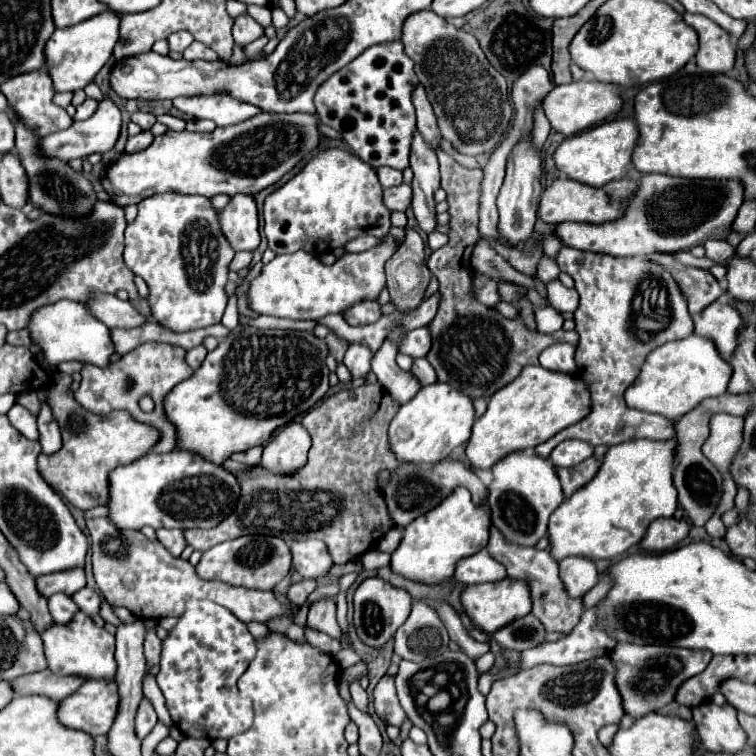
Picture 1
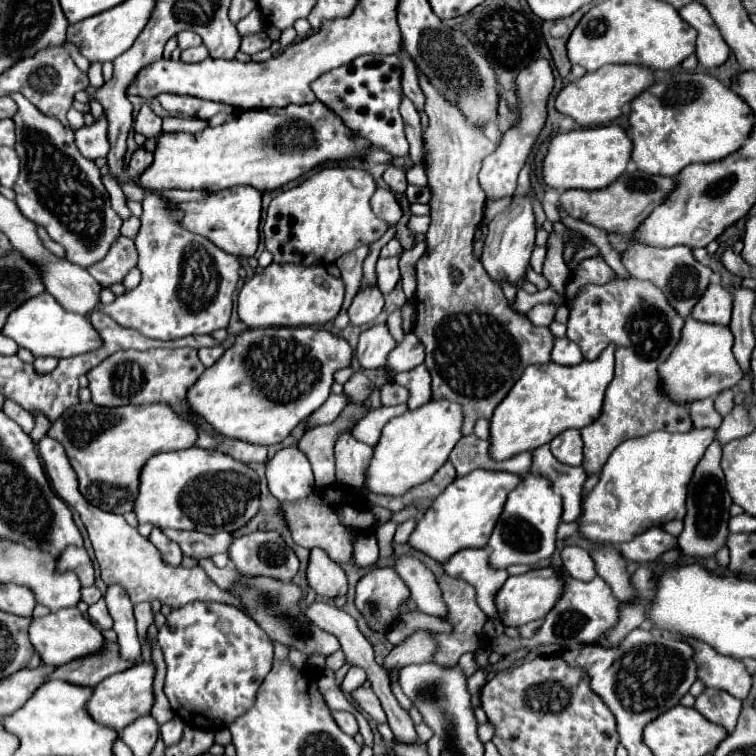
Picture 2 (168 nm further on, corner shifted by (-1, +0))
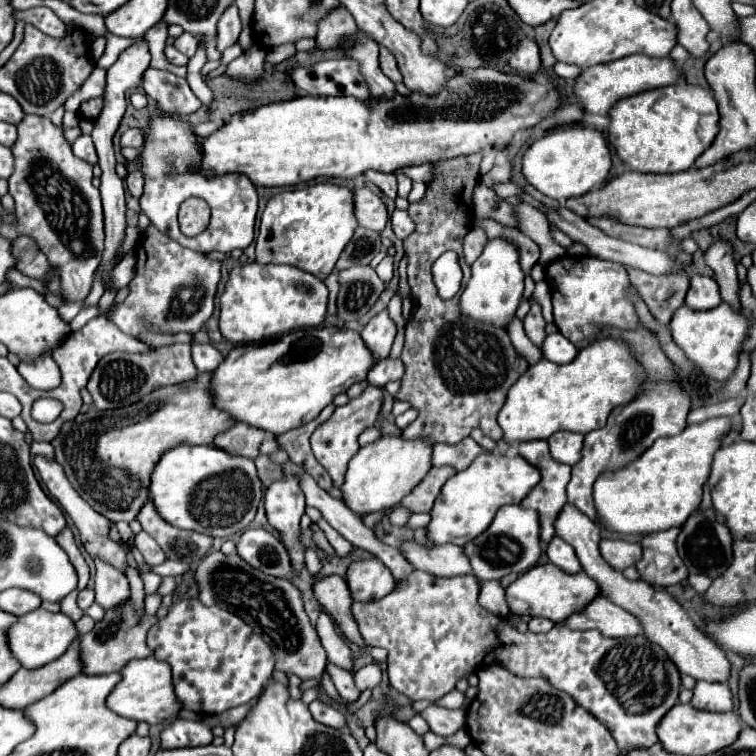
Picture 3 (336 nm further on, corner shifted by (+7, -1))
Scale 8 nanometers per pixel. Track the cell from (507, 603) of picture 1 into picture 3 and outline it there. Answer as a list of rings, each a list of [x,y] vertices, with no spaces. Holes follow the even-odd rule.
[[[545,563],[531,567],[523,575],[519,575],[511,585],[507,585],[505,595],[507,595],[507,605],[513,615],[519,617],[545,617],[551,619],[553,623],[563,621],[575,611],[581,611],[587,601],[591,601],[599,593],[595,581],[587,577],[585,571],[579,571],[577,575],[567,575],[563,569],[557,565]]]

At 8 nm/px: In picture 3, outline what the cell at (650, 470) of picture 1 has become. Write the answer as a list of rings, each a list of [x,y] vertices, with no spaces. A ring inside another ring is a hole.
[[[729,417],[687,425],[679,435],[659,437],[645,453],[641,453],[641,457],[619,471],[603,471],[593,485],[599,527],[619,535],[649,535],[681,527],[701,503],[703,483],[709,477],[713,455],[721,445],[721,437],[729,429]]]

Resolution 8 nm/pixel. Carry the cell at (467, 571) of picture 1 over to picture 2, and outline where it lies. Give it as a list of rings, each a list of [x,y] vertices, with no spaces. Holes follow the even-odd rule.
[[[463,548],[461,552],[455,552],[447,562],[441,564],[443,572],[447,576],[461,578],[477,588],[477,600],[479,608],[499,620],[499,612],[495,606],[495,594],[509,578],[507,570],[503,572],[491,572],[487,568],[487,548]]]

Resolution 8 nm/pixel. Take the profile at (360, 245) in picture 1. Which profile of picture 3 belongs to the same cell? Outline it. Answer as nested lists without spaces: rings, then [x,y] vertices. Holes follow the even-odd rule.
[[[387,255],[376,267],[376,272],[378,276],[383,280],[385,283],[391,281],[391,277],[394,274],[394,261],[391,255]]]

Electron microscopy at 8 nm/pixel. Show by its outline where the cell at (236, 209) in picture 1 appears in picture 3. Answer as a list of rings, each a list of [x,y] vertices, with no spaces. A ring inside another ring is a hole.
[[[155,117],[151,121],[151,129],[147,141],[143,145],[143,173],[145,173],[145,189],[141,195],[141,211],[149,217],[149,221],[161,231],[167,233],[179,245],[199,251],[199,253],[231,253],[233,249],[245,249],[253,241],[253,223],[257,215],[257,191],[255,185],[245,175],[227,175],[227,177],[199,177],[191,173],[191,161],[199,157],[197,153],[197,137],[191,127],[173,117]],[[189,197],[201,197],[211,207],[211,219],[203,233],[195,237],[187,237],[181,233],[177,225],[179,205]]]

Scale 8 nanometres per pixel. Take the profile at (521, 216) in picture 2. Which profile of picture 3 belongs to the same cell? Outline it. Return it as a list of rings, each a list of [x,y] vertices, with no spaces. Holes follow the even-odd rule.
[[[503,237],[489,239],[483,253],[471,265],[471,279],[461,295],[461,311],[477,321],[495,327],[507,327],[523,295],[523,269],[519,265],[519,247]]]

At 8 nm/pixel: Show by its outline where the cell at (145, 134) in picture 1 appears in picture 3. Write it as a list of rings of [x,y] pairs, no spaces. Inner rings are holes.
[[[141,169],[131,171],[131,173],[127,175],[125,183],[127,183],[127,189],[131,191],[131,195],[141,197],[141,191],[143,191],[143,171],[141,171]]]

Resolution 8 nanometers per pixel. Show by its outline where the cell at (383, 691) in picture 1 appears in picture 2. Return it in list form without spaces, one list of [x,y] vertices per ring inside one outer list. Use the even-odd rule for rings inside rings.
[[[357,688],[355,692],[351,692],[351,696],[355,698],[355,702],[361,706],[361,710],[365,710],[375,722],[387,722],[383,706],[379,704],[379,698],[367,690],[367,688]]]

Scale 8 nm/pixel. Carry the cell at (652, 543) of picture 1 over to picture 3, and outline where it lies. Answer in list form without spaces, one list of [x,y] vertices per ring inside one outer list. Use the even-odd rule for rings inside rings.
[[[603,539],[599,549],[601,549],[603,559],[619,571],[635,565],[643,555],[643,549],[641,549],[639,543],[619,541],[619,539]]]

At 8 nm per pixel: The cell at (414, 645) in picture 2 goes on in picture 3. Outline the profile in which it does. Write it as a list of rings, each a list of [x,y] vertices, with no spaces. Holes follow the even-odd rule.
[[[377,663],[365,665],[363,669],[359,669],[355,673],[355,685],[363,691],[363,689],[373,689],[377,687],[381,681],[381,667]]]

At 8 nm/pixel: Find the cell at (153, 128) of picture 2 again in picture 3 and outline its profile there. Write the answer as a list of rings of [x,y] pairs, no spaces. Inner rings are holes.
[[[127,129],[123,135],[121,135],[121,145],[123,147],[135,147],[135,149],[141,149],[143,147],[143,141],[145,141],[145,131],[143,129]]]

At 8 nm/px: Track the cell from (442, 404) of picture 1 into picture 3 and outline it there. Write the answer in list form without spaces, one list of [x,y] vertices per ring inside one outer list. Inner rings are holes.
[[[381,435],[377,441],[367,443],[359,449],[359,453],[349,461],[349,469],[345,473],[345,483],[341,487],[343,501],[357,513],[365,515],[371,511],[383,511],[399,503],[419,481],[427,475],[433,455],[433,443],[427,439],[407,441],[405,437]]]

